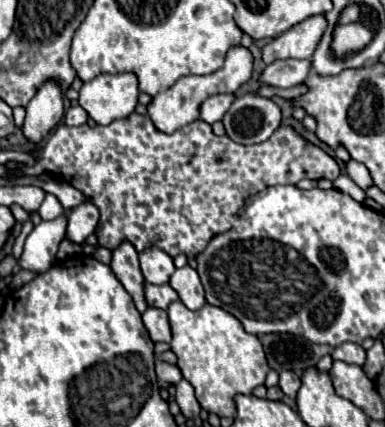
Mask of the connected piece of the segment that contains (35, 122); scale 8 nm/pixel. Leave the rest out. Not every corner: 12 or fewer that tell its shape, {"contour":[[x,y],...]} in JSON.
{"contour":[[46,82],[26,106],[22,134],[40,144],[62,120],[56,82]]}

